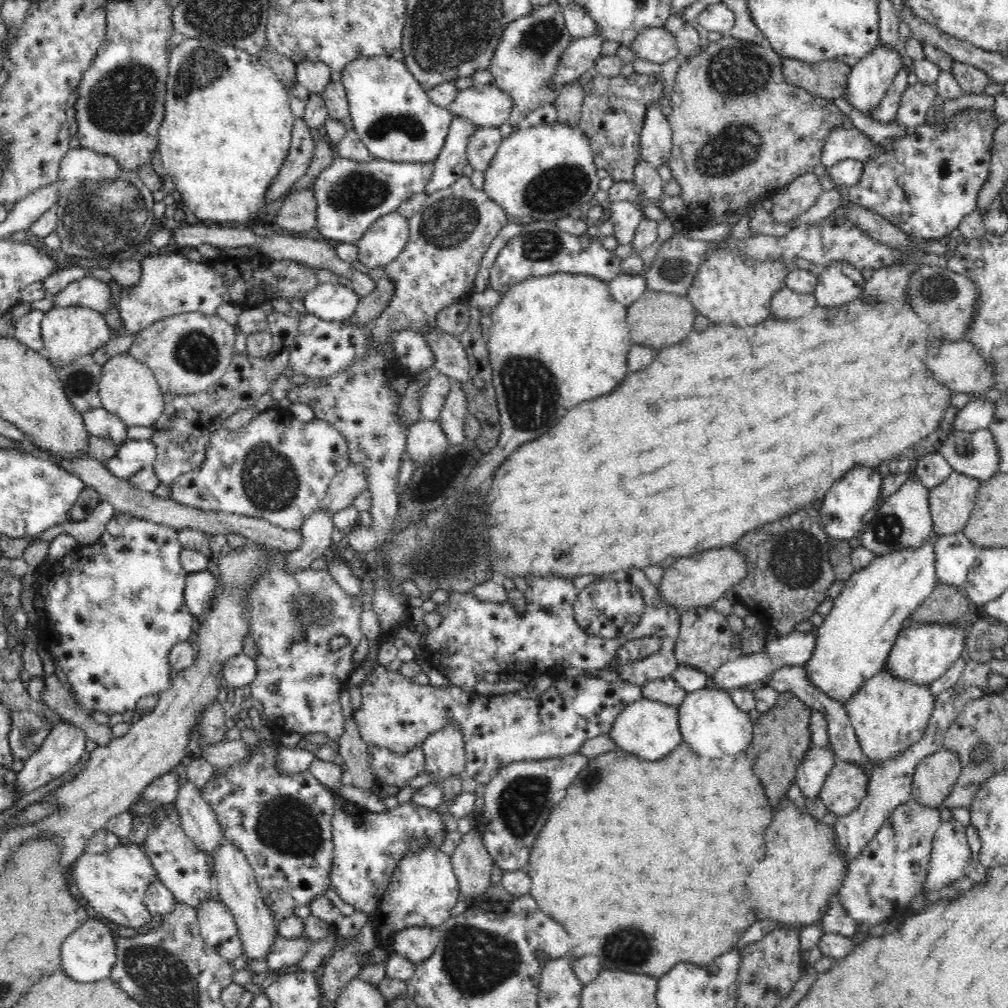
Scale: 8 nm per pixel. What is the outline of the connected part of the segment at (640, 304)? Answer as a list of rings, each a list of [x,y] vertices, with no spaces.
[[[646,289],[645,293],[627,308],[629,337],[633,343],[656,350],[685,339],[692,331],[697,310],[687,295]]]

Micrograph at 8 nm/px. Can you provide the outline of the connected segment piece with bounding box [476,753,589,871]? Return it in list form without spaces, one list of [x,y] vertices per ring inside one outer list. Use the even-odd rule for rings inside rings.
[[[581,753],[566,757],[551,757],[545,760],[524,760],[506,764],[504,768],[500,769],[498,776],[494,776],[490,782],[485,784],[484,807],[483,811],[477,815],[476,829],[482,833],[483,843],[496,866],[503,871],[526,868],[529,864],[532,845],[548,820],[553,806],[564,798],[567,788],[588,764],[589,759]]]

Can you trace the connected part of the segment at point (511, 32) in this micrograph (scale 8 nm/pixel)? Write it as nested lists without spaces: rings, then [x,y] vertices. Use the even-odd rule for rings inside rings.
[[[554,2],[510,22],[504,30],[488,70],[493,75],[493,85],[502,89],[512,99],[512,110],[508,123],[523,126],[525,118],[536,108],[547,102],[554,104],[562,86],[550,85],[554,72],[558,70],[562,52],[566,51],[573,37],[565,28],[564,8]]]

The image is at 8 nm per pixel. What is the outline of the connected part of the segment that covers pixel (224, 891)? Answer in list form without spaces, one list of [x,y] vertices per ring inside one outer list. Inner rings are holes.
[[[224,839],[224,842],[215,850],[213,859],[215,893],[234,915],[240,931],[240,939],[242,939],[243,955],[248,960],[266,959],[268,951],[275,945],[279,931],[273,914],[263,901],[260,887],[257,885],[254,871],[246,855],[242,854],[238,847],[234,847],[234,844],[228,842],[228,839]]]

